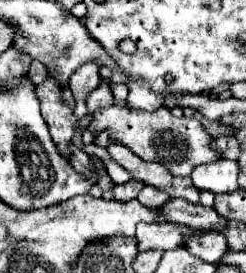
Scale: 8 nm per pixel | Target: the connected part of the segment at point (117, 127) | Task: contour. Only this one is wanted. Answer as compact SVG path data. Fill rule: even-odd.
M114 104L110 108L102 108L94 112L94 120L90 122L90 132L110 132L110 138L116 142L122 142L128 146L136 156L140 156L146 162L158 162L164 164L172 176L190 176L192 168L200 164L210 164L220 160L220 152L212 148L212 136L204 130L204 126L196 118L176 118L168 108L158 108L154 112L144 110L128 110L120 104Z

